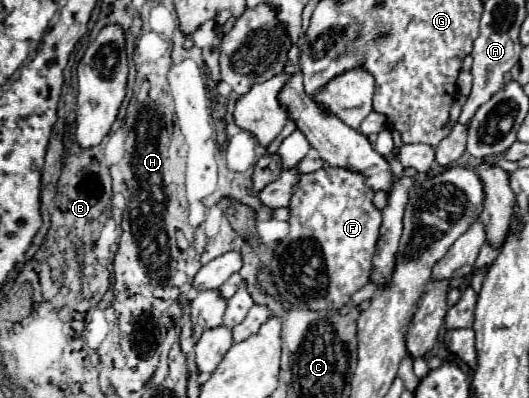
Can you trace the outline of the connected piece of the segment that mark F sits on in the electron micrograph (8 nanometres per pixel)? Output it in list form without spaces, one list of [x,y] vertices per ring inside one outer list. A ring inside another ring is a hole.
[[[323,167],[319,171],[301,175],[301,181],[295,187],[289,205],[291,231],[275,247],[273,257],[275,283],[279,287],[279,295],[283,297],[283,301],[287,301],[289,305],[305,305],[309,309],[341,307],[349,303],[353,293],[367,283],[381,227],[381,211],[375,207],[373,195],[375,191],[365,183],[365,175],[351,169]]]

